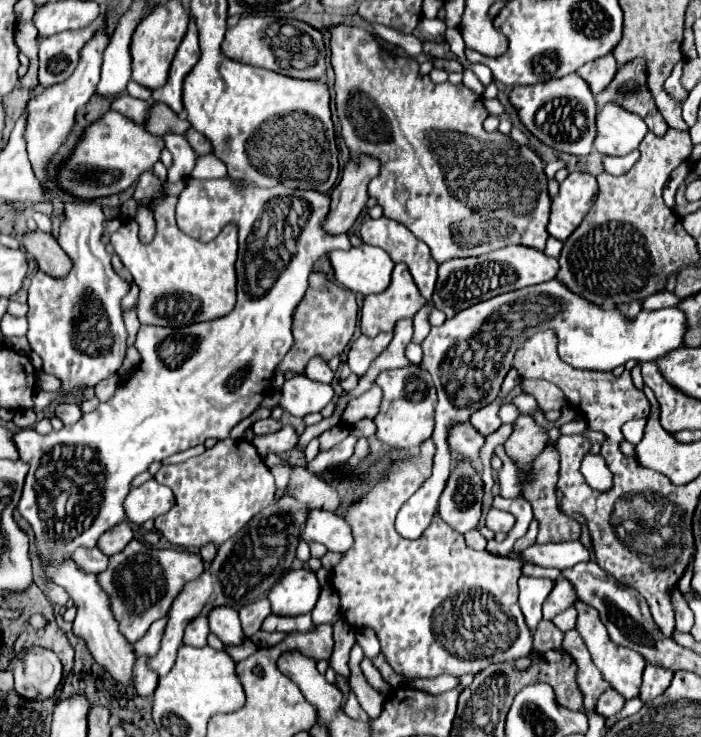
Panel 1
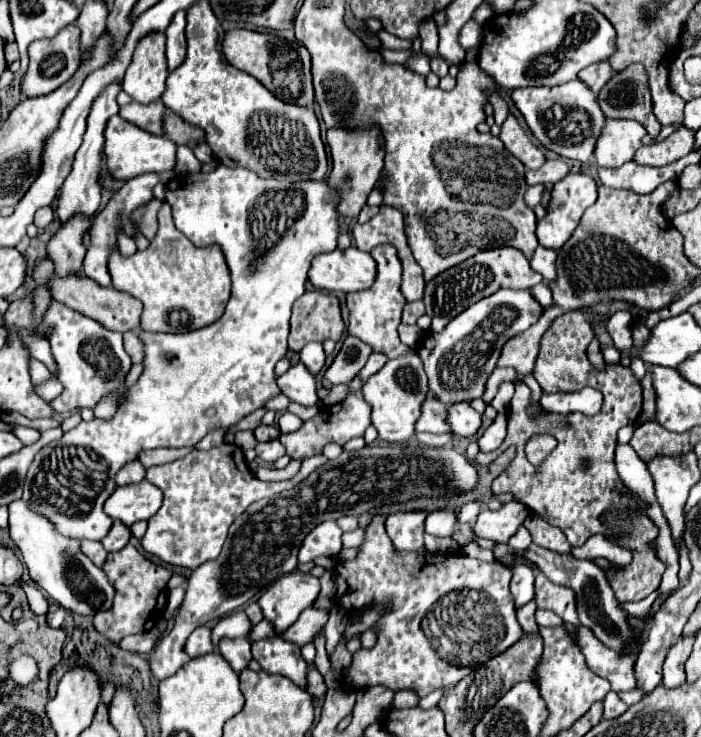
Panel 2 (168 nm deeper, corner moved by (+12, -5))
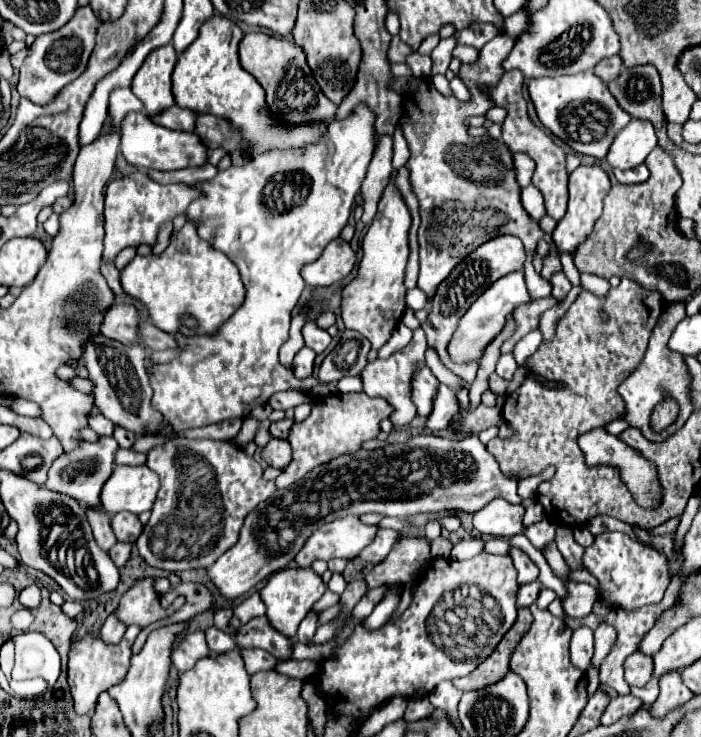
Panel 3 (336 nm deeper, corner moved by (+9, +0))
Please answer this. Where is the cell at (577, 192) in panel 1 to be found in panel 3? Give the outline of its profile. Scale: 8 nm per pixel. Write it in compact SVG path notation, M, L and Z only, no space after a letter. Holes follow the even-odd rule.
M581 165L569 175L569 205L567 205L567 213L557 223L557 227L553 231L553 243L555 243L559 253L563 253L563 251L573 253L575 247L589 235L595 219L599 219L599 215L603 211L603 197L607 195L609 187L611 187L609 177L599 165L591 165L591 167Z

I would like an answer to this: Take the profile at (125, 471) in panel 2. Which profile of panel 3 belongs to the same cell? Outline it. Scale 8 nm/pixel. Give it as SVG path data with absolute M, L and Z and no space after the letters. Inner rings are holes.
M119 449L115 455L115 465L145 465L147 455L131 451L131 449Z

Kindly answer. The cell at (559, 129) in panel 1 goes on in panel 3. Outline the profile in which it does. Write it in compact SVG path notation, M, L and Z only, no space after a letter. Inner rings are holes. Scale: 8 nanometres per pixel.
M593 71L563 79L529 79L527 91L539 121L581 155L603 159L609 151L611 139L615 139L615 135L631 121L631 117L615 103L615 97L611 97L607 83L603 83Z

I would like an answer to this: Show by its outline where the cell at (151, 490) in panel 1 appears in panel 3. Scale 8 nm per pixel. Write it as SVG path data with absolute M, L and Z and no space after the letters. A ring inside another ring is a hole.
M115 465L111 479L101 491L103 509L113 515L119 511L143 513L151 511L159 491L159 477L149 467Z

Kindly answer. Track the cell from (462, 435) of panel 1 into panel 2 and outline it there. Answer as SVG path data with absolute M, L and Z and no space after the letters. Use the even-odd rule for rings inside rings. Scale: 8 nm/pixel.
M432 394L426 396L426 402L422 404L422 414L420 420L416 422L416 432L448 432L448 424L446 424L446 406L440 404L438 400L434 400Z

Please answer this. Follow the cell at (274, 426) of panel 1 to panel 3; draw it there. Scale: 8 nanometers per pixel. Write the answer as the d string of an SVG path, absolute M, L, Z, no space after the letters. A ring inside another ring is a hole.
M281 419L281 421L269 425L269 433L271 433L271 437L281 437L281 439L285 439L285 437L289 435L291 425L293 425L291 419Z

